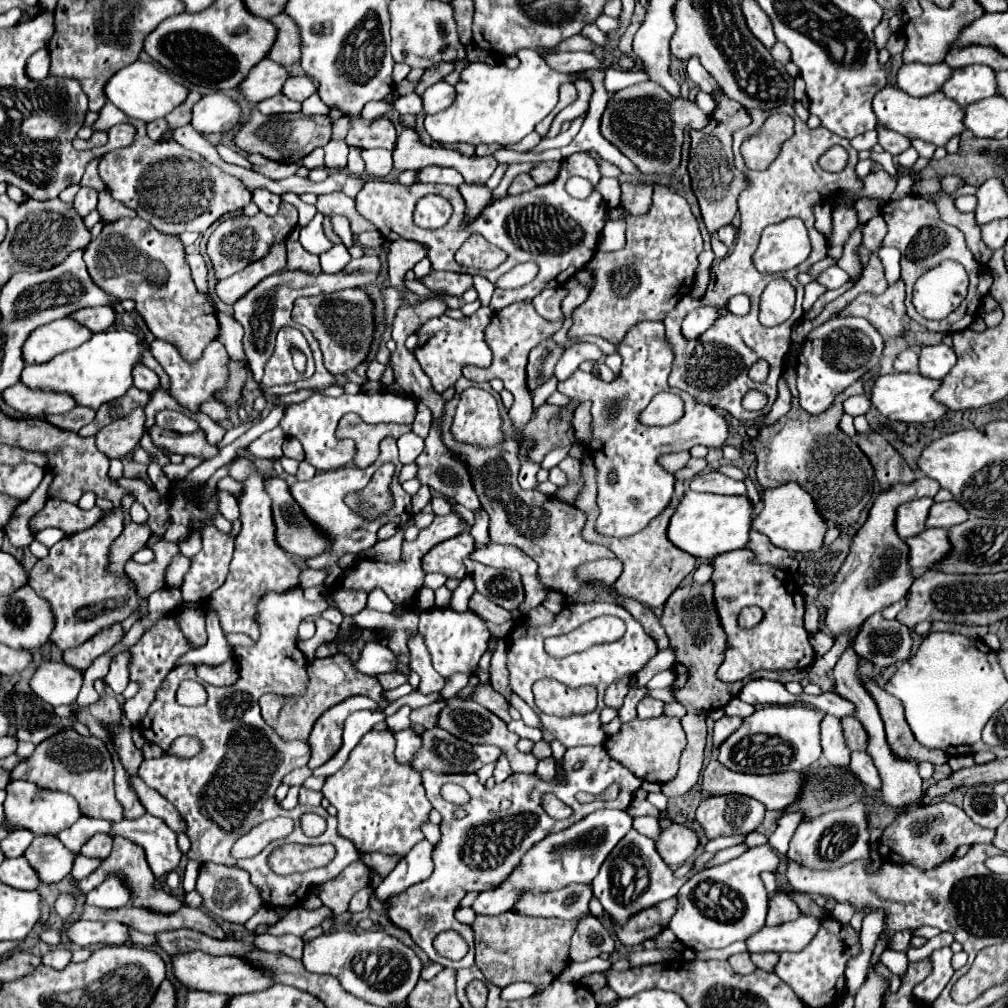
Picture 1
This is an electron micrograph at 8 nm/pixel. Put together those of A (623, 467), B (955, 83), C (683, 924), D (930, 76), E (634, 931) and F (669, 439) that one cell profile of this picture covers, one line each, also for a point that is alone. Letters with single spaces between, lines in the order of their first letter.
A F
B
C
D
E

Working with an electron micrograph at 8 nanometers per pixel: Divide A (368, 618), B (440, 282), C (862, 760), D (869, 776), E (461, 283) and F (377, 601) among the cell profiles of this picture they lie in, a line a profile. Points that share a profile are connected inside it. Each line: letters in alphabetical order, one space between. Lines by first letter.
A
B E
C D
F

